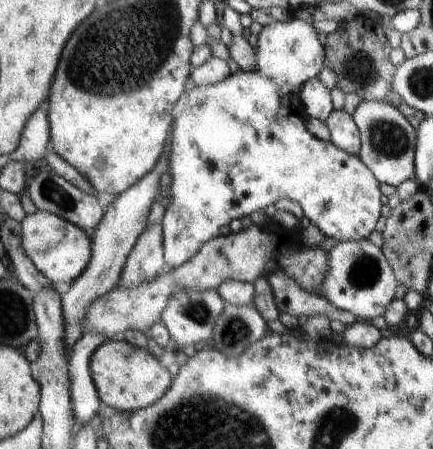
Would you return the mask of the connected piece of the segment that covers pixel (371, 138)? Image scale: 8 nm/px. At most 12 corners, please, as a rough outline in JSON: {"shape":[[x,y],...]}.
{"shape":[[363,101],[358,157],[379,184],[415,179],[416,130],[398,108]]}

